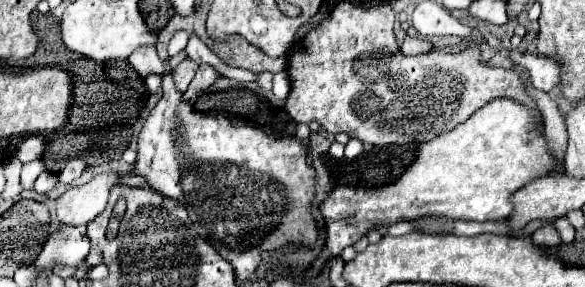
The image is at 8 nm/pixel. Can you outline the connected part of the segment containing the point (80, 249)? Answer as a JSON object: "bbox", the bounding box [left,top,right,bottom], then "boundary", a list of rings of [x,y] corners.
{"bbox":[36,225,90,271],"boundary":[[[86,225],[78,227],[58,227],[58,231],[46,241],[42,253],[36,259],[36,265],[46,271],[52,265],[72,265],[80,267],[90,253],[90,241],[86,237]]]}

